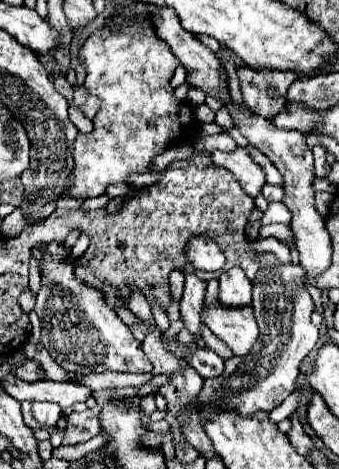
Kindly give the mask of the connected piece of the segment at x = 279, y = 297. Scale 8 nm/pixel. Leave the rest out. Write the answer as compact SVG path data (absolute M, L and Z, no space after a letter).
M264 253L254 283L252 307L260 327L260 337L248 355L226 359L220 377L204 379L200 393L194 397L194 407L200 413L202 423L226 409L238 411L242 417L250 417L258 411L270 413L294 391L300 363L318 341L318 327L310 319L314 303L304 289L304 273L300 273L300 265L284 265L278 263L272 253Z

